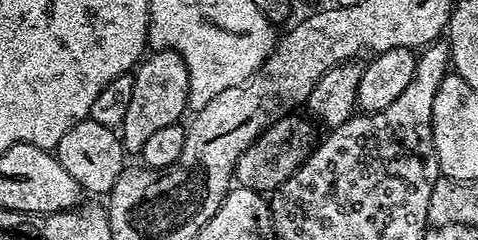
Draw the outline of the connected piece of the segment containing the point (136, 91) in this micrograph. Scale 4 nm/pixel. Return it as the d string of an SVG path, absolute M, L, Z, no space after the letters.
M159 49L151 52L133 70L133 74L132 100L128 102L124 123L120 126L120 136L127 154L138 155L141 154L145 141L157 129L177 125L183 120L182 112L187 112L188 109L190 72L179 53L171 49Z

